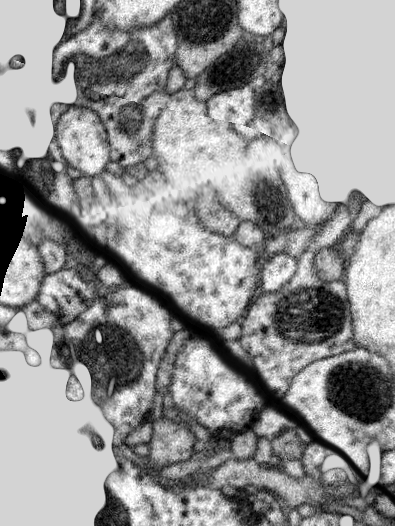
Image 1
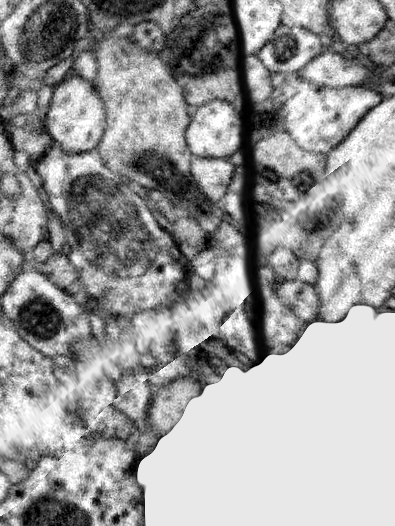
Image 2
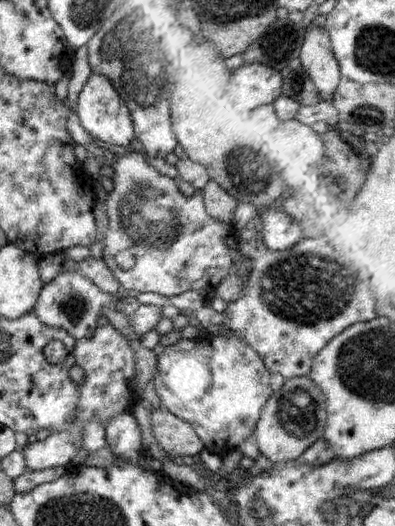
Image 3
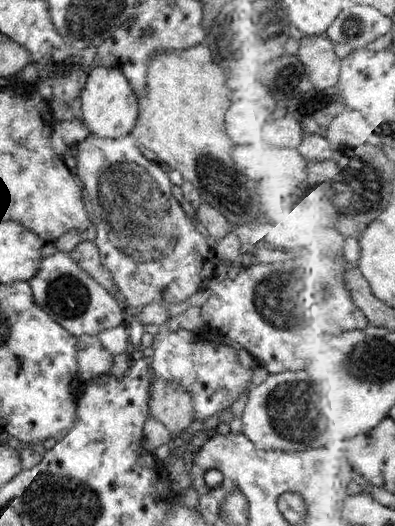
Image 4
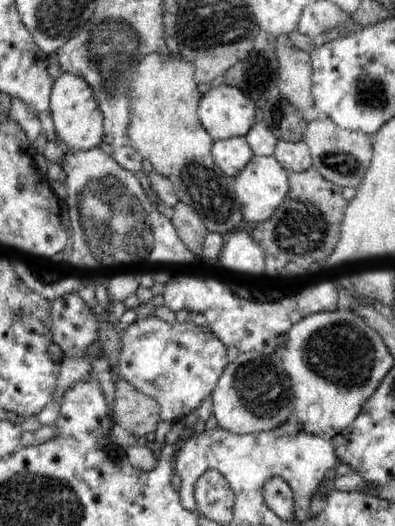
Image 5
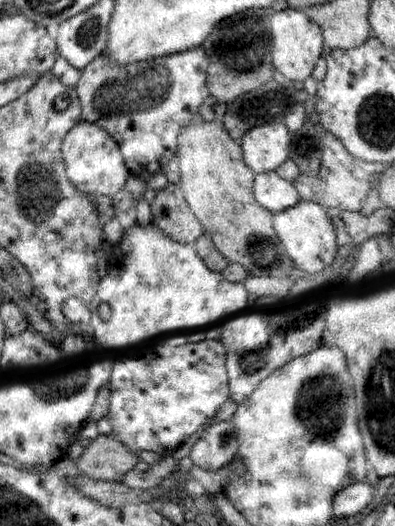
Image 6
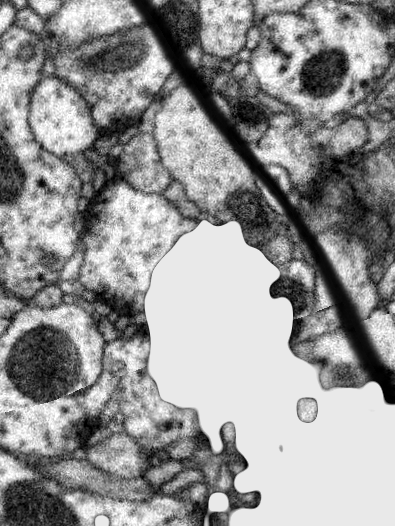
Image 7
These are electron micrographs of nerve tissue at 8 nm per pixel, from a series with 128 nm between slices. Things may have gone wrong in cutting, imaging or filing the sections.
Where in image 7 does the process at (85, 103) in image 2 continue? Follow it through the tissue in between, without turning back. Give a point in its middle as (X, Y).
(61, 119)

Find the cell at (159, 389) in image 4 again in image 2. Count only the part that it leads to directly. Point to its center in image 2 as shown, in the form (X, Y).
(178, 407)

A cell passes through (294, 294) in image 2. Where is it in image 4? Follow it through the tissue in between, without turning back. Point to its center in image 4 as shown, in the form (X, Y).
(379, 315)

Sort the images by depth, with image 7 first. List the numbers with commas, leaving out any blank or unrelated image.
7, 6, 1, 3, 5, 4, 2

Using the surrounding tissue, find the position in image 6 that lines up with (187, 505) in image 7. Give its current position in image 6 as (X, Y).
(160, 516)

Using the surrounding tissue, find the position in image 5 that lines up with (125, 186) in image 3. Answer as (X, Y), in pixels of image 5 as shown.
(89, 195)

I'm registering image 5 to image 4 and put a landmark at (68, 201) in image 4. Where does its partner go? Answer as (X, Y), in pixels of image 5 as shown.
(48, 217)

